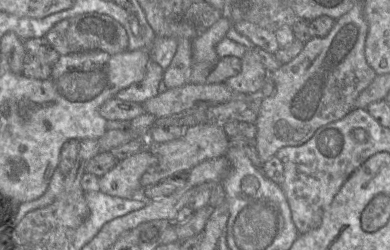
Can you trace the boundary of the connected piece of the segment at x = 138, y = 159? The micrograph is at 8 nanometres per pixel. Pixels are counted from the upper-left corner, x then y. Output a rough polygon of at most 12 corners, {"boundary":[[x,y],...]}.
{"boundary":[[148,149],[99,177],[104,194],[142,197],[142,175],[158,163]]}

